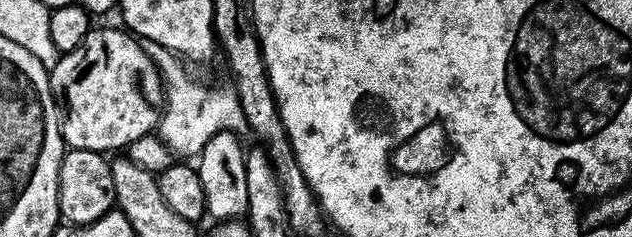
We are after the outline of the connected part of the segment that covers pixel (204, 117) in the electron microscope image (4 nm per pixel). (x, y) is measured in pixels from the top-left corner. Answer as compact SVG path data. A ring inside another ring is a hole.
M141 40L144 53L158 67L161 82L165 84L165 104L161 119L156 128L157 134L178 157L196 157L221 131L242 133L247 130L246 118L240 109L240 101L236 97L233 86L205 87L202 83L186 83L186 75L182 72L183 64L174 52L156 45L156 41Z

